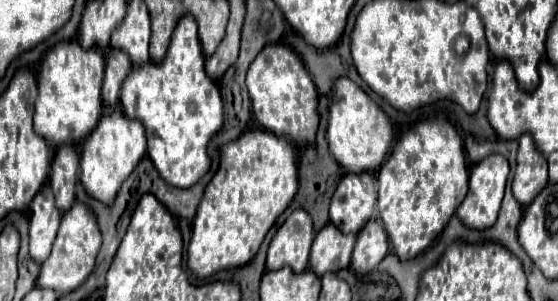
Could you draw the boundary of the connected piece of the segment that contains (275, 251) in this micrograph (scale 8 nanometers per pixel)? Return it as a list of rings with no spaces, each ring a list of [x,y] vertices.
[[[295,209],[277,229],[267,251],[267,269],[291,267],[305,271],[309,265],[309,251],[313,243],[313,221],[305,209]]]

